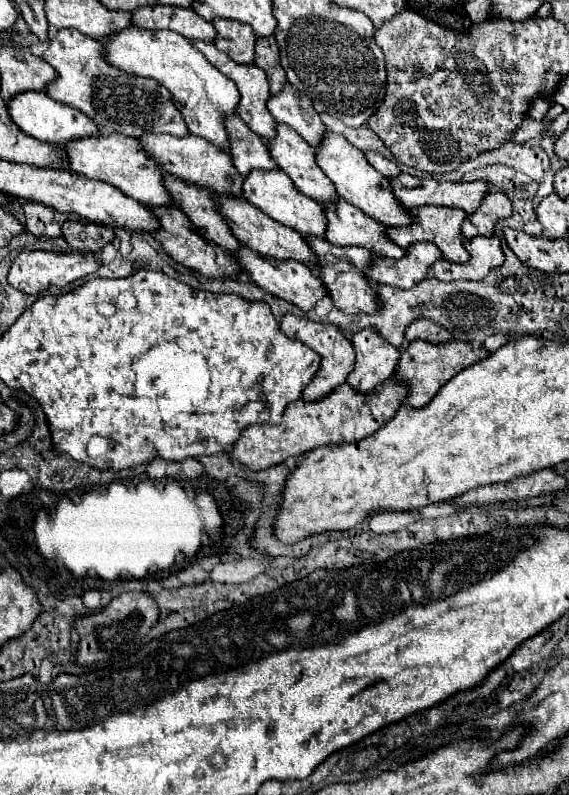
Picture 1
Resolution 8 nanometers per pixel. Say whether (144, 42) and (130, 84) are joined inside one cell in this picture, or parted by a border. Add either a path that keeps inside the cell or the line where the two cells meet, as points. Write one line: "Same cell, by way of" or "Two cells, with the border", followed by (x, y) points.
Two cells, with the border (102, 44), (106, 60), (112, 66), (119, 67), (120, 70), (128, 71), (133, 75), (154, 79), (156, 82), (164, 85), (170, 92)

